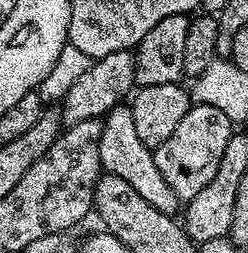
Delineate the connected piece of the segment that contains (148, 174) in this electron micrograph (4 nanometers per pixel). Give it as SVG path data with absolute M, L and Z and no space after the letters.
M120 105L109 109L102 120L99 152L103 171L113 177L121 177L144 201L149 201L153 209L161 209L161 213L174 216L180 210L181 200L177 193L173 193L173 189L169 189L169 185L165 185L165 177L161 177L161 169L157 169L154 150L141 141L130 106Z

